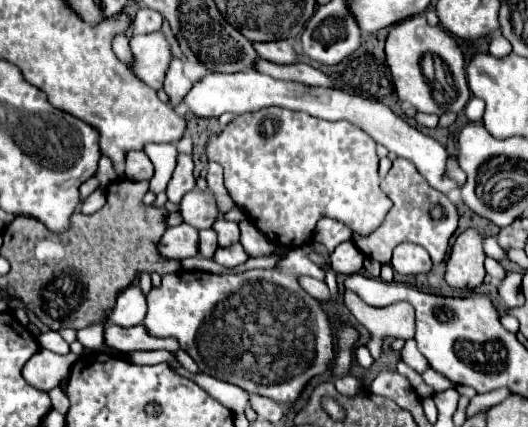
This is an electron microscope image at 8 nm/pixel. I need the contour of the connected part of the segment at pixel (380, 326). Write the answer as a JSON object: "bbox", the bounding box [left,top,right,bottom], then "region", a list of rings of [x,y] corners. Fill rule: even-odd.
{"bbox":[344,290,414,358],"region":[[[346,290],[344,304],[350,308],[356,320],[370,332],[370,336],[376,336],[370,338],[370,342],[366,344],[374,358],[382,354],[384,338],[414,338],[414,308],[406,302],[398,302],[386,308],[374,308],[364,304],[358,296]]]}

